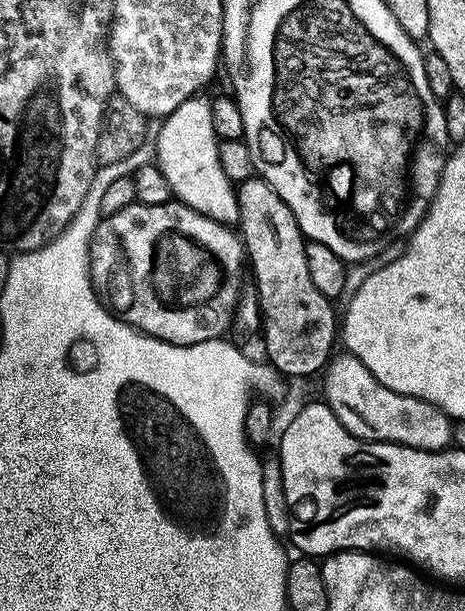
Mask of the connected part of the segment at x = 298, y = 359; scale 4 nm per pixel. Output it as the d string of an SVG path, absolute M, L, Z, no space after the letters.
M292 244L288 256L276 256L272 261L264 260L260 264L260 311L262 313L262 337L268 343L268 356L272 367L279 370L281 376L316 376L327 369L338 348L338 312L337 305L318 291L318 286L310 282L310 266L306 266L304 248Z

